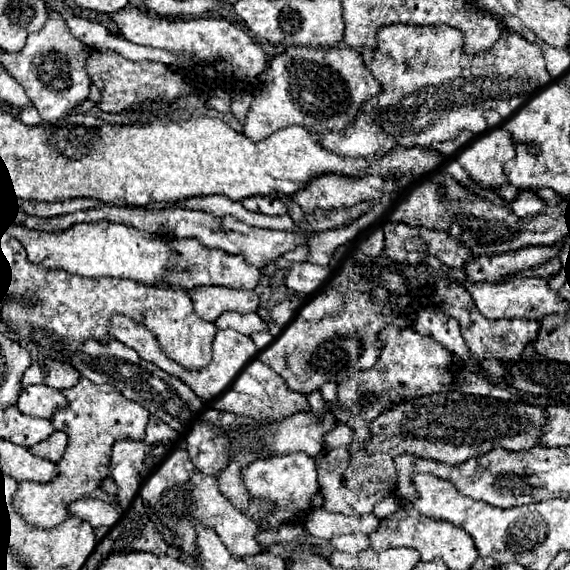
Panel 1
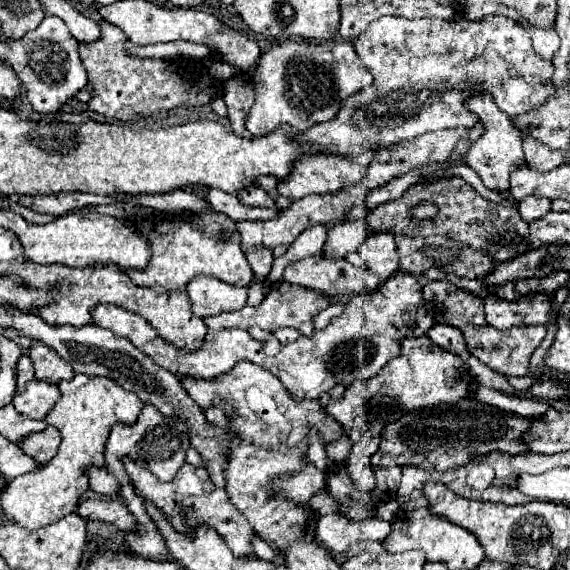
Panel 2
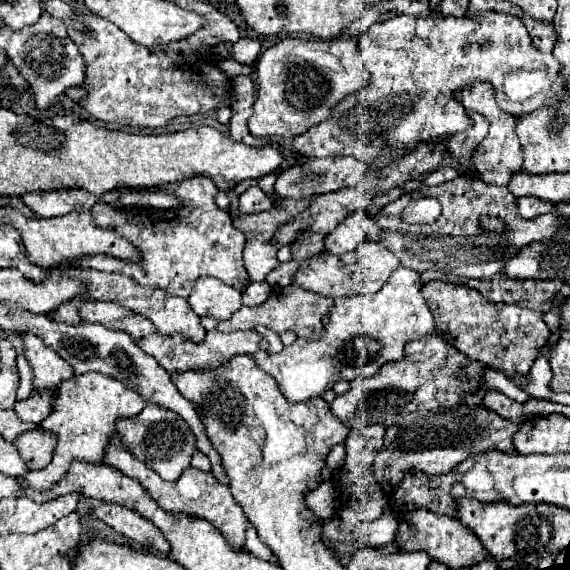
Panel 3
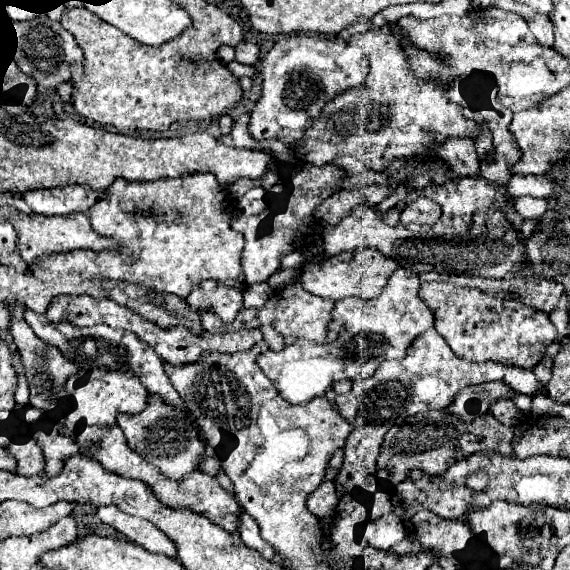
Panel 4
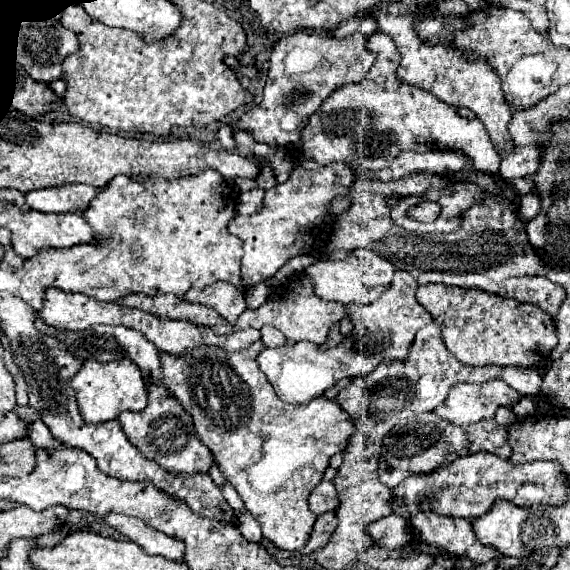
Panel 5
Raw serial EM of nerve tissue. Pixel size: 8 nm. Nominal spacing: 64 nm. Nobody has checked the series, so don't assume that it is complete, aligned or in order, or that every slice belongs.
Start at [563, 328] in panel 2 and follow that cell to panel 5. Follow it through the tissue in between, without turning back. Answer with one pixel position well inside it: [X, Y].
[564, 385]

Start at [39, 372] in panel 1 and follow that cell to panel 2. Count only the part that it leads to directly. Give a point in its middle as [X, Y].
[26, 370]

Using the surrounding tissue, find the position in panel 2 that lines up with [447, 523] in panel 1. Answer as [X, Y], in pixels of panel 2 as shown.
[449, 525]

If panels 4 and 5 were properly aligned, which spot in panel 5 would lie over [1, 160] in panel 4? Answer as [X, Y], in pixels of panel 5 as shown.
[1, 160]

